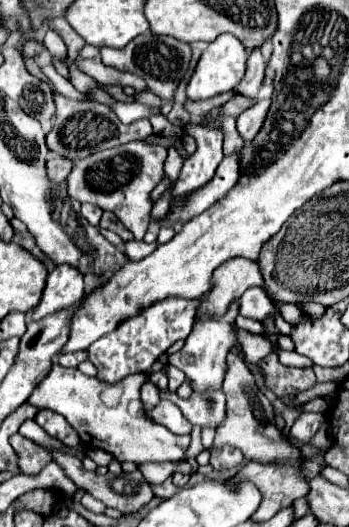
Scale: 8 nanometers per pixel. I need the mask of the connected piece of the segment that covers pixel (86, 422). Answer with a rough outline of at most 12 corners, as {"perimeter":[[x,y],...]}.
{"perimeter":[[53,363],[29,403],[63,415],[119,461],[179,461],[189,435],[147,417],[145,373],[117,407],[101,381]]}

